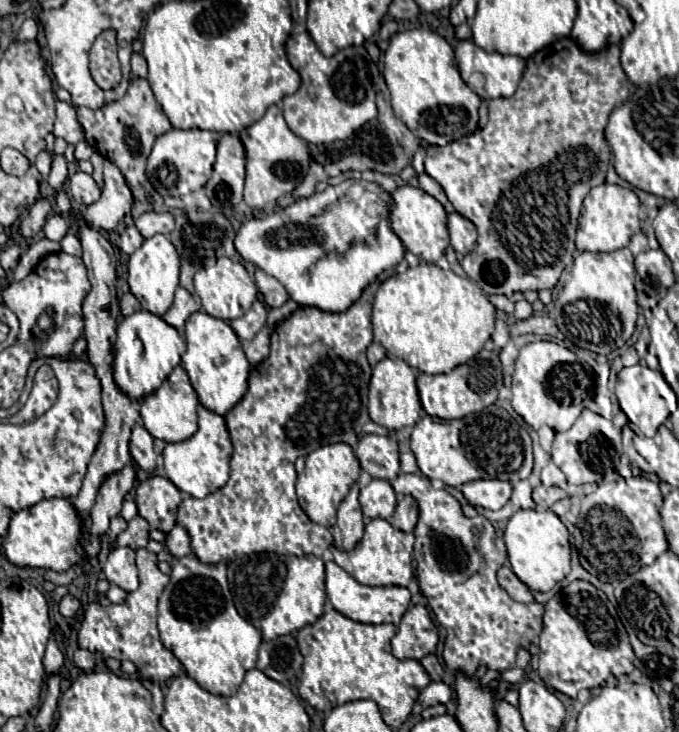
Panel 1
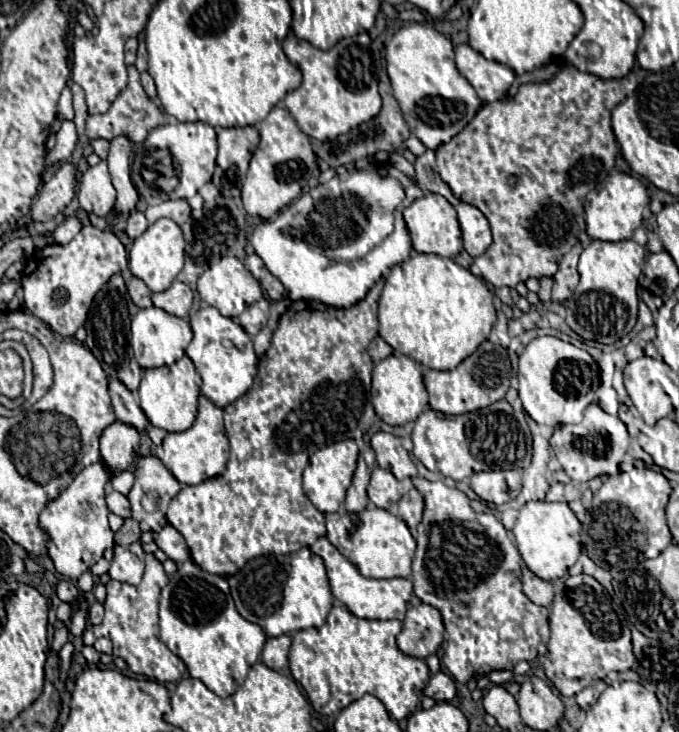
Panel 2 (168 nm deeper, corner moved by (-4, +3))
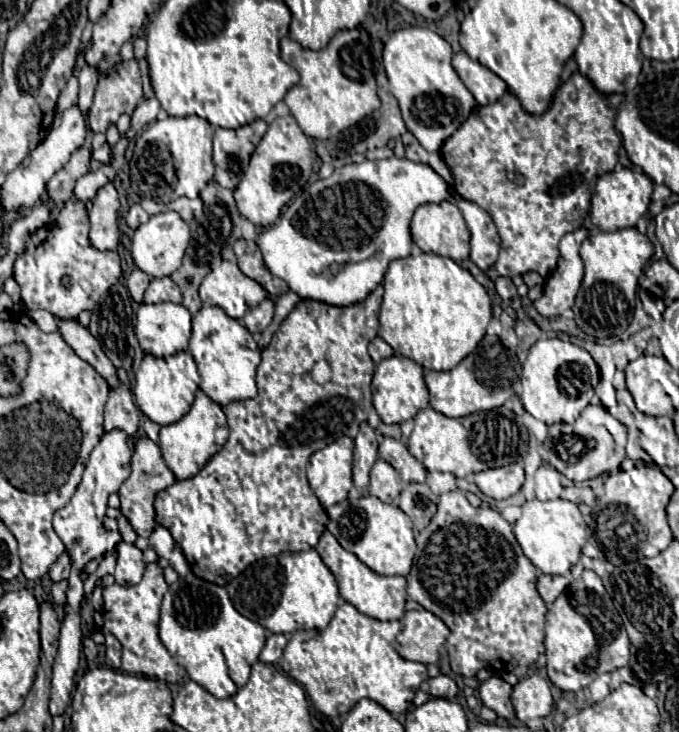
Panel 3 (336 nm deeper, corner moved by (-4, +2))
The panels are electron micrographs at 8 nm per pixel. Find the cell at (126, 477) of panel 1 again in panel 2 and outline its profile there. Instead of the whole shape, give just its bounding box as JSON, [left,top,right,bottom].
[101,422,139,478]

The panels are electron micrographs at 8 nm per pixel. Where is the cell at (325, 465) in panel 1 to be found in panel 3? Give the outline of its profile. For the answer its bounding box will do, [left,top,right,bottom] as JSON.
[307,437,353,509]

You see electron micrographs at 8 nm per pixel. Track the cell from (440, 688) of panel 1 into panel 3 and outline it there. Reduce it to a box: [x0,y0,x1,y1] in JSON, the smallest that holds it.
[429,675,457,699]

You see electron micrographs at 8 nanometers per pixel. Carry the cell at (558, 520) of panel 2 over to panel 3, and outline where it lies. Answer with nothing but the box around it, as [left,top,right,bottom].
[513,499,587,575]

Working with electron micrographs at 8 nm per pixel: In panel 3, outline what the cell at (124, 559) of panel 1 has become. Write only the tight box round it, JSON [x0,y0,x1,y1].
[115,543,145,585]

